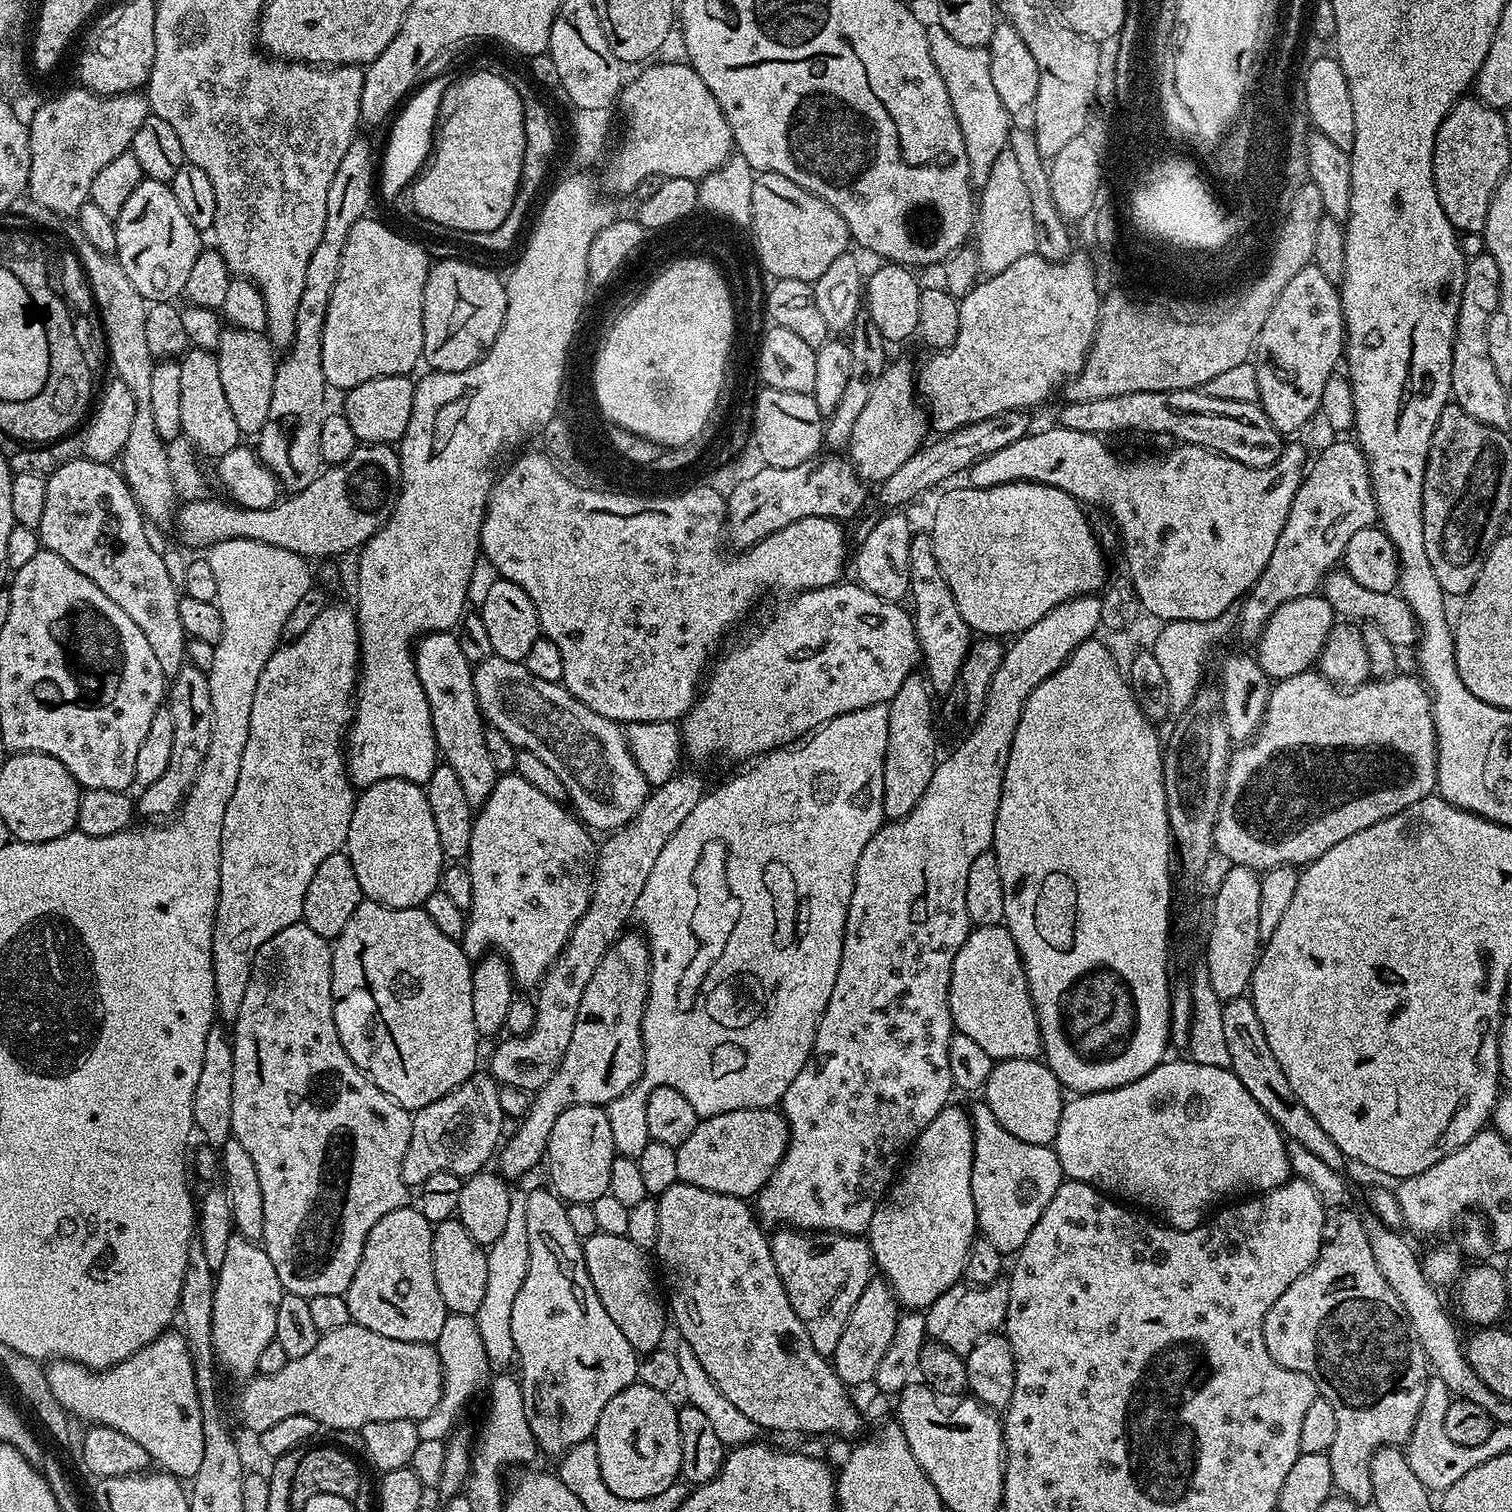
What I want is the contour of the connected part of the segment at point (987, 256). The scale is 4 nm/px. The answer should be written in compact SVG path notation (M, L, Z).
M1012 150L998 154L998 162L990 166L990 178L978 192L978 219L974 225L974 247L980 259L981 273L993 276L1018 258L1036 251L1032 192L1024 177L1024 168Z

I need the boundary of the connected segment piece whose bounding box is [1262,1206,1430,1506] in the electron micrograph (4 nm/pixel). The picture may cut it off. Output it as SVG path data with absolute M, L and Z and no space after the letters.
M1348 1206L1337 1208L1325 1215L1324 1241L1314 1266L1310 1270L1306 1270L1306 1274L1294 1278L1294 1282L1290 1282L1290 1286L1286 1286L1285 1292L1278 1297L1278 1302L1274 1302L1274 1306L1270 1306L1270 1310L1266 1310L1262 1334L1266 1342L1266 1350L1270 1350L1274 1362L1278 1362L1278 1366L1286 1366L1290 1370L1298 1370L1309 1376L1314 1382L1319 1399L1330 1402L1338 1425L1334 1437L1334 1446L1330 1446L1330 1450L1326 1454L1330 1458L1330 1474L1334 1474L1332 1487L1339 1495L1345 1496L1347 1500L1352 1500L1361 1506L1367 1506L1367 1504L1373 1503L1372 1483L1370 1482L1372 1456L1380 1448L1407 1445L1408 1437L1412 1435L1420 1409L1426 1403L1424 1395L1428 1392L1430 1365L1424 1356L1418 1338L1414 1334L1410 1318L1406 1318L1406 1310L1402 1310L1402 1302L1398 1302L1394 1290L1390 1286L1386 1286L1386 1278L1382 1278L1382 1270L1378 1270L1378 1266L1374 1262L1374 1253L1370 1251L1370 1242L1366 1238L1363 1219L1359 1215L1356 1217L1350 1208Z

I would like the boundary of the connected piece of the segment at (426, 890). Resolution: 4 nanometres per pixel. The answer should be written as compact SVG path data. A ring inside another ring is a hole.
M402 778L379 780L367 785L357 795L356 808L350 818L346 851L354 866L354 874L358 874L363 899L373 900L387 908L423 906L428 895L439 889L440 874L446 867L446 858L438 842L438 830L434 827L434 814L430 814L428 793L421 785Z

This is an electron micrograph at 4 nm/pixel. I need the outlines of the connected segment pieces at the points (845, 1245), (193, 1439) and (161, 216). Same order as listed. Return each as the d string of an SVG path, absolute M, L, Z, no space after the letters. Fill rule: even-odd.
M787 1226L771 1233L770 1243L772 1257L778 1270L778 1278L782 1278L782 1286L786 1290L786 1298L790 1298L790 1306L794 1306L794 1314L806 1326L806 1334L810 1334L810 1343L818 1354L830 1358L838 1350L838 1342L842 1338L842 1330L846 1330L846 1322L858 1302L862 1298L862 1290L866 1290L869 1280L874 1276L872 1248L863 1235L845 1236L842 1232L805 1232Z
M165 1330L154 1342L142 1346L130 1358L119 1360L113 1368L93 1370L85 1364L75 1364L73 1360L56 1358L47 1365L48 1381L54 1398L64 1407L69 1417L89 1420L89 1425L101 1424L107 1428L134 1438L142 1450L146 1450L149 1461L156 1460L161 1469L171 1472L177 1478L191 1478L198 1474L204 1457L204 1431L202 1430L202 1410L194 1382L194 1366L190 1362L188 1347L179 1331Z
M141 180L140 184L126 198L126 206L114 218L116 225L116 250L115 257L120 261L122 270L126 270L126 278L134 282L134 290L144 296L148 302L172 302L181 295L186 286L186 278L190 278L190 269L194 262L200 257L202 245L200 245L201 233L186 218L182 206L178 206L178 198L174 198L171 183L163 180Z

